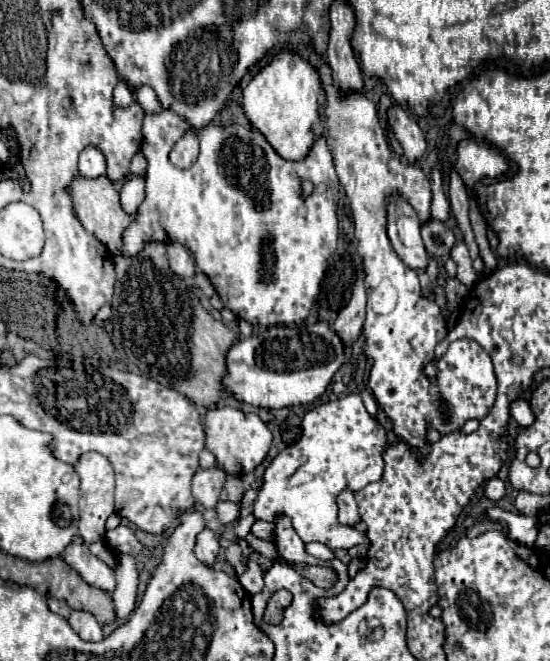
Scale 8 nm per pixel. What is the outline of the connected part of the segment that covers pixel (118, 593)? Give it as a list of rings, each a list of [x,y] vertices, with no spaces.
[[[120,555],[116,561],[116,591],[112,593],[112,601],[116,603],[118,619],[128,619],[136,607],[138,588],[138,569],[134,555]]]

